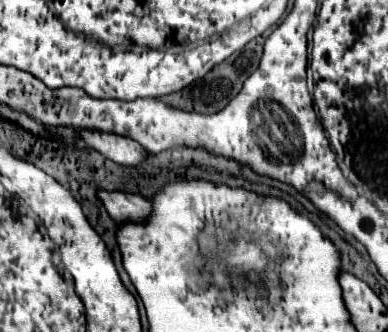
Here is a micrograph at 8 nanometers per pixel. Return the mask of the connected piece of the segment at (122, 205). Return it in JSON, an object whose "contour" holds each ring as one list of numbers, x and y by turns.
{"contour":[[97,190,97,198,103,202,107,208,109,216,115,222,125,222,125,220,145,220,149,216,149,202,143,196,121,192,121,190]]}

